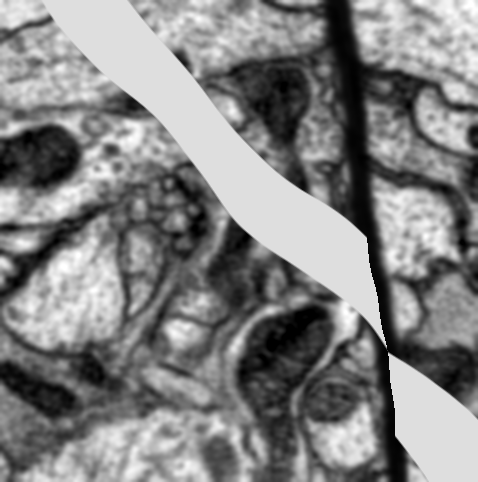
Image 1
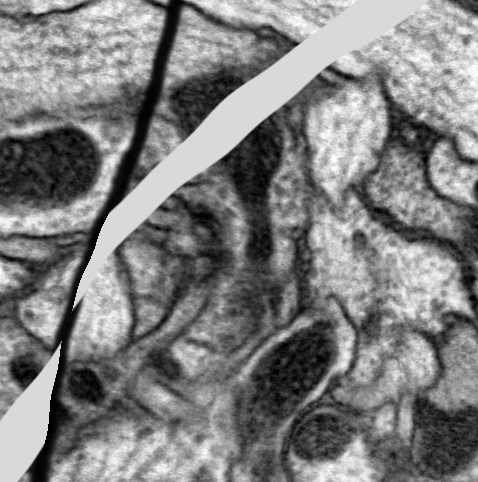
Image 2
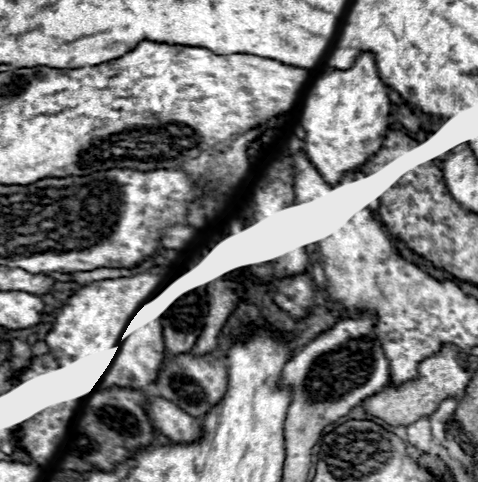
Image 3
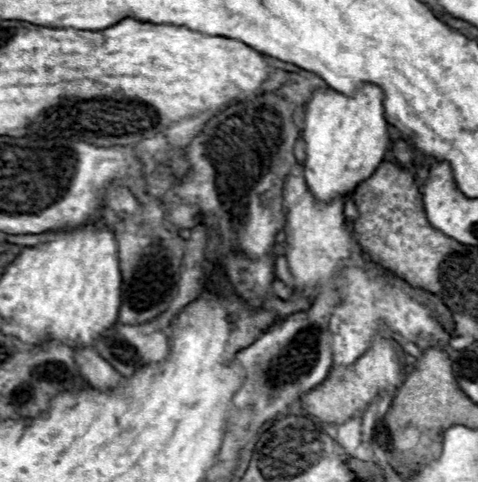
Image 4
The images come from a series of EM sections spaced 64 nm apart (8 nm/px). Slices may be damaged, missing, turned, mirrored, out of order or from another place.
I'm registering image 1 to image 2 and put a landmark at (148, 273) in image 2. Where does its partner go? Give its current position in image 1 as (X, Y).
(144, 251)

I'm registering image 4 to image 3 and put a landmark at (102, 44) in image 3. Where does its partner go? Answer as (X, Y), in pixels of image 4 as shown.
(88, 11)

